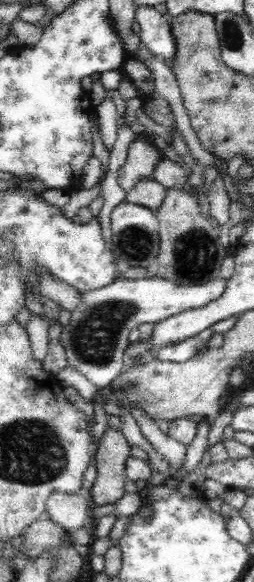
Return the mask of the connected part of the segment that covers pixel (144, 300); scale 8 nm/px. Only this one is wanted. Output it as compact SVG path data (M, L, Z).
M158 276L144 279L122 279L82 294L82 303L72 311L69 325L64 326L61 340L67 363L91 381L95 388L108 387L126 364L124 351L130 344L128 333L141 323L158 323L174 315L199 309L219 299L225 290L221 276L205 284L176 285Z

